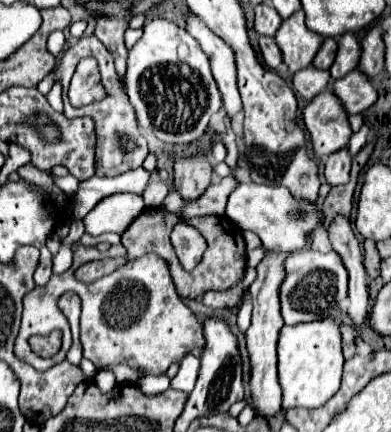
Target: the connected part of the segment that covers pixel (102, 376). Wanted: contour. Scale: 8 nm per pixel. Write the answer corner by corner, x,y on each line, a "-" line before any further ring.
100,371
98,375
96,375
96,379
94,379
94,383
98,385
98,389
100,391
112,391
112,387
116,387
118,385
118,381
116,381
116,377
110,373
110,371

